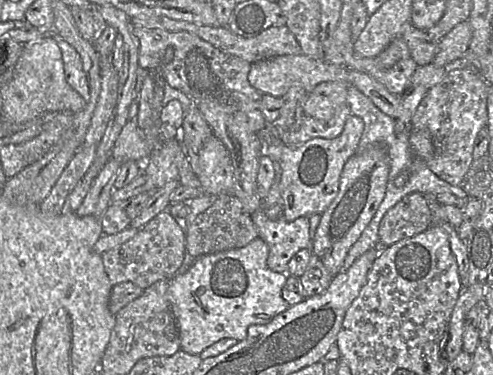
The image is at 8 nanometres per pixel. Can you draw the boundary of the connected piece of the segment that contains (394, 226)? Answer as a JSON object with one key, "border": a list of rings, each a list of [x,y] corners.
{"border":[[[418,192],[407,194],[382,218],[378,245],[389,247],[424,232],[432,224],[429,197]]]}

